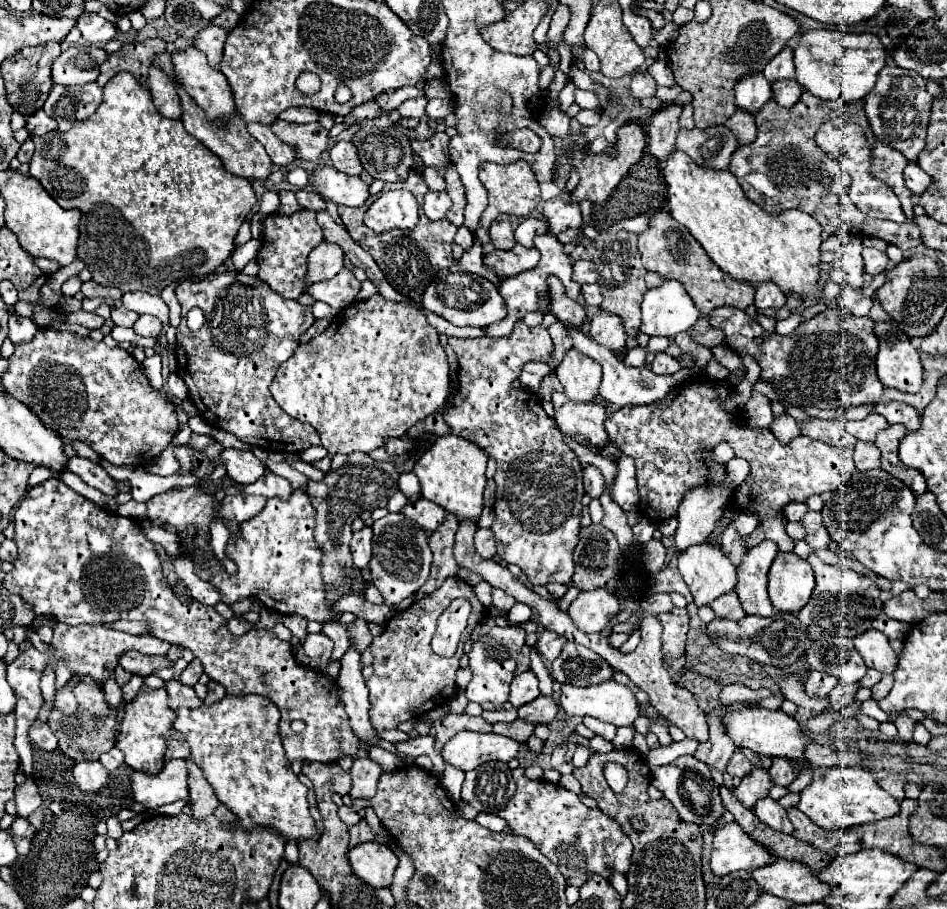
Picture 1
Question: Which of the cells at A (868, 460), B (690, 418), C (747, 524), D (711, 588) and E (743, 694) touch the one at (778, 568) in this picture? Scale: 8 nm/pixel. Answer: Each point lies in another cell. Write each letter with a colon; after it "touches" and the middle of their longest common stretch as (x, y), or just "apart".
A: apart
B: touches (785, 552)
C: apart
D: apart
E: apart

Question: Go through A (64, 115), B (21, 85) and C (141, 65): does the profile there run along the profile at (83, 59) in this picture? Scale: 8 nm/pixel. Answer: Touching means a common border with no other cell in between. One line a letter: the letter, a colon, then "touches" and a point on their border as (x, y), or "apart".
A: touches (74, 85)
B: touches (51, 68)
C: touches (100, 67)

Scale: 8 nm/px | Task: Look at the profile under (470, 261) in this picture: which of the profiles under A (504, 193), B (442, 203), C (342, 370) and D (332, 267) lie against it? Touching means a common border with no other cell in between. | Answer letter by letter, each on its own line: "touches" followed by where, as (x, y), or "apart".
A: touches (478, 237)
B: apart
C: apart
D: apart

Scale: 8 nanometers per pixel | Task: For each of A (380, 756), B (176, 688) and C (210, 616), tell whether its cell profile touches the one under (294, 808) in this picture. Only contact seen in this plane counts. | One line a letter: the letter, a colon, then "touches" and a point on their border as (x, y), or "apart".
A: apart
B: touches (188, 708)
C: touches (279, 718)

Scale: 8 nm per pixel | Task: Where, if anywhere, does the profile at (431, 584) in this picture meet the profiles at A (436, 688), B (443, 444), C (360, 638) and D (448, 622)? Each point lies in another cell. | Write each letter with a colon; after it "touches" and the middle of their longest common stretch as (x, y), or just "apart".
A: touches (435, 588)
B: touches (454, 516)
C: apart
D: apart

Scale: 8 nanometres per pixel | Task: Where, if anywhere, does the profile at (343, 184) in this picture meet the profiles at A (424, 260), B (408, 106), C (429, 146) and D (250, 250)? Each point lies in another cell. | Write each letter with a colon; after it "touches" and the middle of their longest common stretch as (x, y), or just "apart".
A: touches (349, 206)
B: apart
C: apart
D: apart

